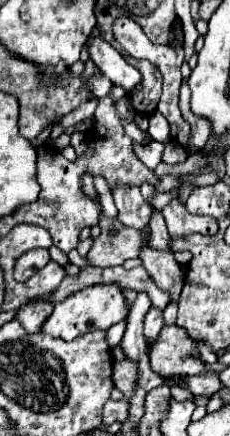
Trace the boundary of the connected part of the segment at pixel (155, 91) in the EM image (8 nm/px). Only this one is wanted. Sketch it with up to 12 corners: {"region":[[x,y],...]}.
{"region":[[127,57],[143,83],[131,95],[141,115],[151,115],[161,97],[161,73],[149,61]]}

